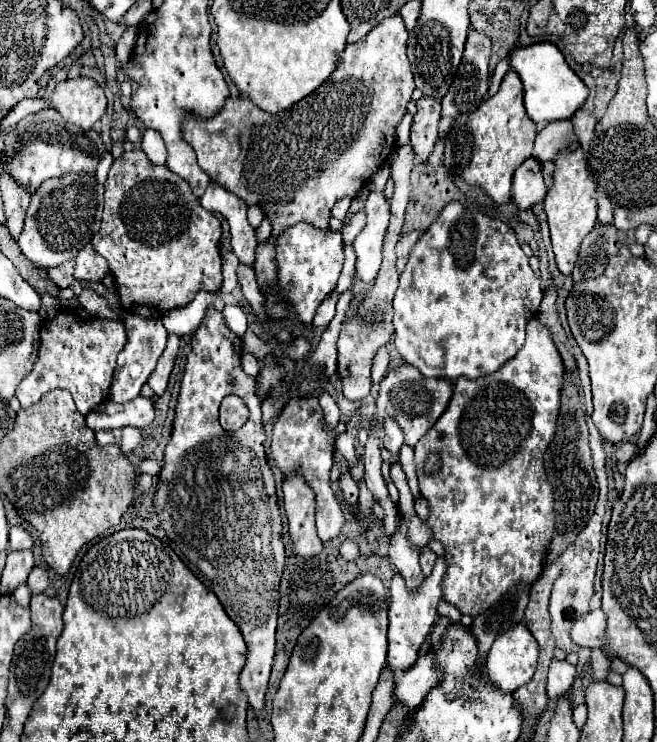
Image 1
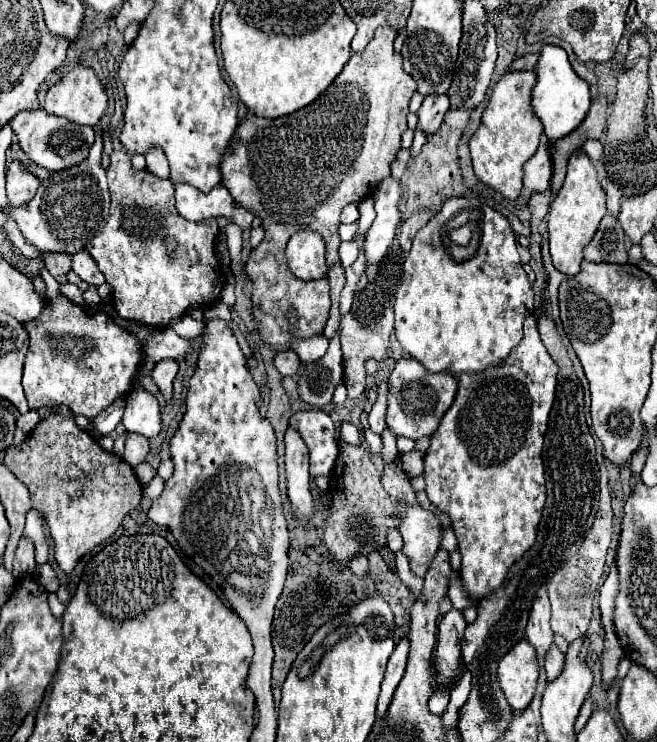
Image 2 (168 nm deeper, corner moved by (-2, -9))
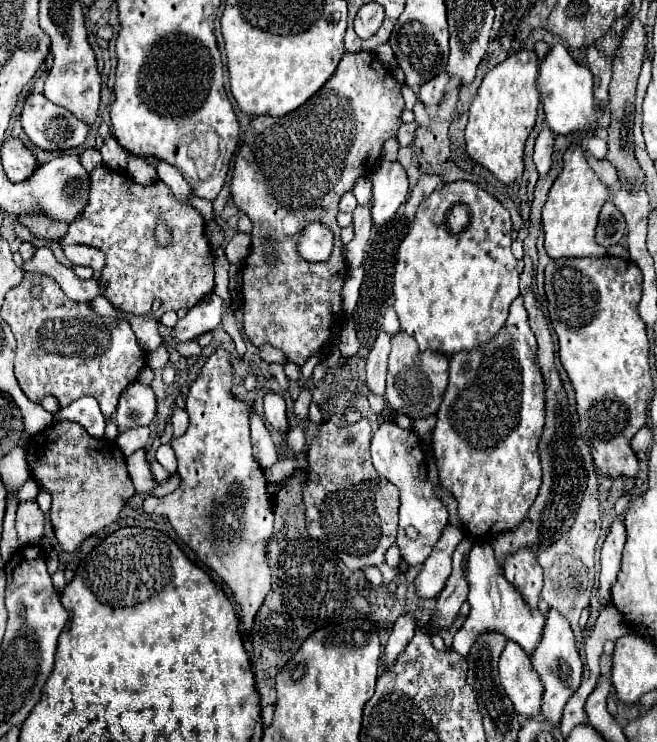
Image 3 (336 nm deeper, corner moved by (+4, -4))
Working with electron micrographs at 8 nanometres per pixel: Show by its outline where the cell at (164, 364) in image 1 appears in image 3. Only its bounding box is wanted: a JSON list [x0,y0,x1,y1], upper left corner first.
[148,348,168,370]

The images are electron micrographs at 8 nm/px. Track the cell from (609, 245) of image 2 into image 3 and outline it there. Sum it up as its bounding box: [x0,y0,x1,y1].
[596,200,626,248]

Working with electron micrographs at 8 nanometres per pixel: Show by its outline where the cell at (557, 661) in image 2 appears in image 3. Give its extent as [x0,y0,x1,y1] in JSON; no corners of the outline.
[452,542,544,656]

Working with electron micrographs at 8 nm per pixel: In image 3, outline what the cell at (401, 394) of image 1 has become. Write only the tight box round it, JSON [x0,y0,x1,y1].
[386,332,448,420]

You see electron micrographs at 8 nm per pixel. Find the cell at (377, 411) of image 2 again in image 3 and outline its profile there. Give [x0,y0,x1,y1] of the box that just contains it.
[366,330,390,396]

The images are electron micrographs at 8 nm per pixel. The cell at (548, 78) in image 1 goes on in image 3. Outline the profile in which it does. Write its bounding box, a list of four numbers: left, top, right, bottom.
[538,44,600,134]

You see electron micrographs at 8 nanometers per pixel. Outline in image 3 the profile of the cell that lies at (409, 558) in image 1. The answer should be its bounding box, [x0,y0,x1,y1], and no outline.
[370,422,448,566]

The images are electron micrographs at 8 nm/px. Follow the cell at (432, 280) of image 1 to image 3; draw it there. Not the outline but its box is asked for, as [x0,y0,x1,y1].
[394,180,520,356]

